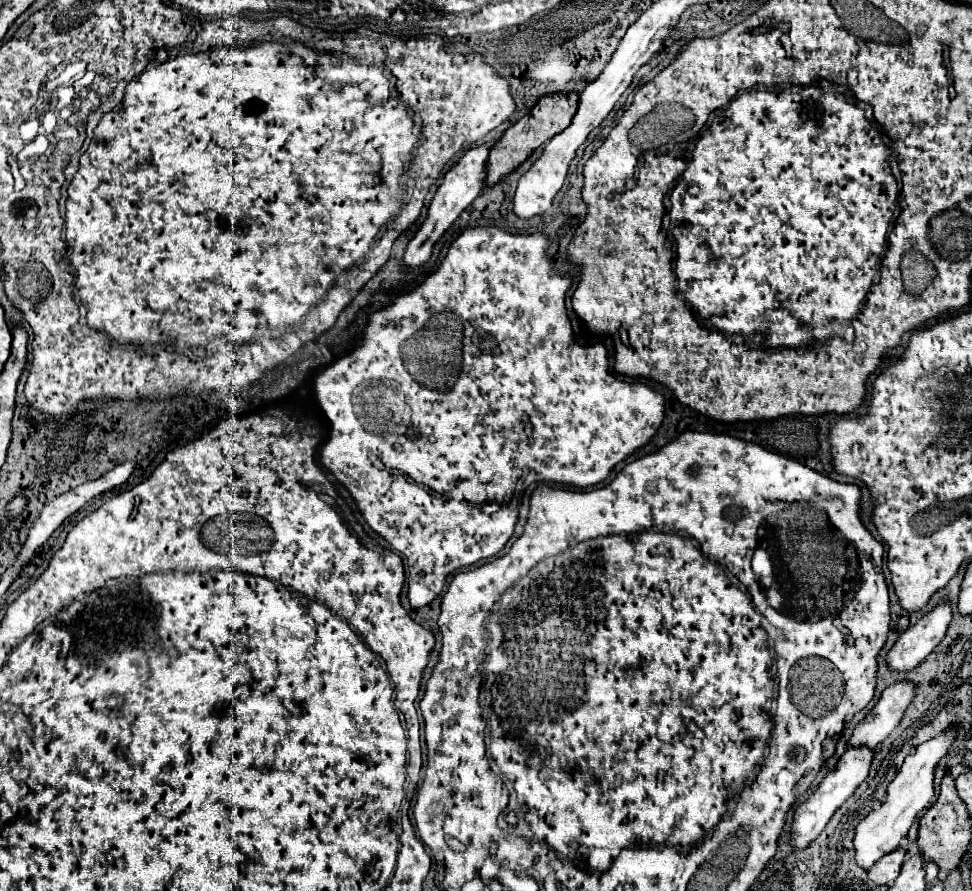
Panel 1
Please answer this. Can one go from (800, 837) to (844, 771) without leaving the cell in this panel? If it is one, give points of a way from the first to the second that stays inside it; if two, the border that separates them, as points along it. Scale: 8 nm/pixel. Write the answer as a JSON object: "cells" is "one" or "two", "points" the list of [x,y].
{"cells":"one","points":[[807,832],[814,819],[831,800]]}

